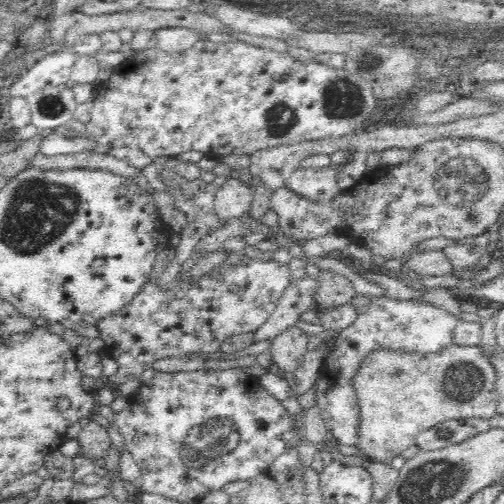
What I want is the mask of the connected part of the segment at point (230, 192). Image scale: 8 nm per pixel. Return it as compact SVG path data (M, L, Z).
M234 174L216 189L212 210L223 223L252 214L256 199L250 185L241 182Z

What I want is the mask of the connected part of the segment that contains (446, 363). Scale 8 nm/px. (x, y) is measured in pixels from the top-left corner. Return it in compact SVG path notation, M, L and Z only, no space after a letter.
M452 345L442 352L418 356L407 352L378 350L372 352L359 368L353 382L360 406L359 442L356 444L366 460L388 463L403 450L415 444L415 436L440 422L460 418L484 418L489 420L496 412L495 368L491 361L482 356L478 345Z

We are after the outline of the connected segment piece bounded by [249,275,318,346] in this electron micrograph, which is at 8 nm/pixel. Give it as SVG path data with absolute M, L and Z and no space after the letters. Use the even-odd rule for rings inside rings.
M304 275L298 280L292 280L282 291L282 296L270 318L253 332L249 345L272 340L286 328L294 326L300 314L314 309L313 294L316 289L318 282L310 276Z

